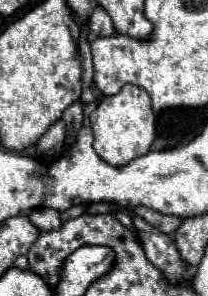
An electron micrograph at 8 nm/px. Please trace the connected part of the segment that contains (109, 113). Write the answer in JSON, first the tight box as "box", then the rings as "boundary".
{"box":[89,85,155,165],"boundary":[[[125,85],[117,95],[105,97],[97,109],[89,115],[91,129],[95,135],[93,147],[97,155],[109,165],[125,165],[135,157],[149,153],[151,143],[155,141],[155,115],[151,109],[151,99],[145,89],[137,85]]]}

